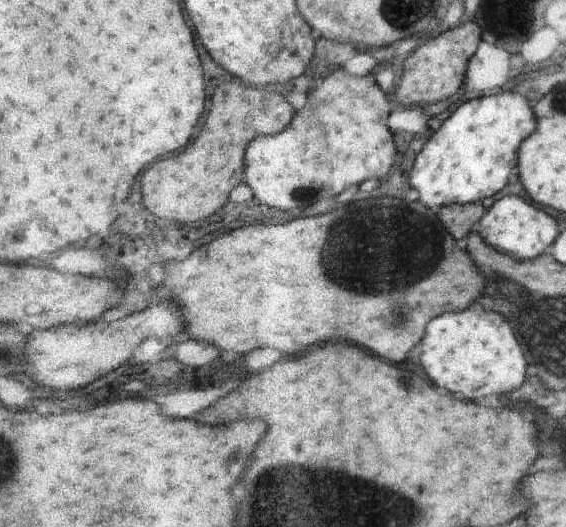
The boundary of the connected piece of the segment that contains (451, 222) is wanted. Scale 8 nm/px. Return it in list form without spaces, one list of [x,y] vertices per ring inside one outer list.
[[[479,203],[464,205],[450,204],[442,206],[436,212],[441,228],[447,228],[455,240],[467,238],[475,222],[479,222],[486,213],[484,206]]]

